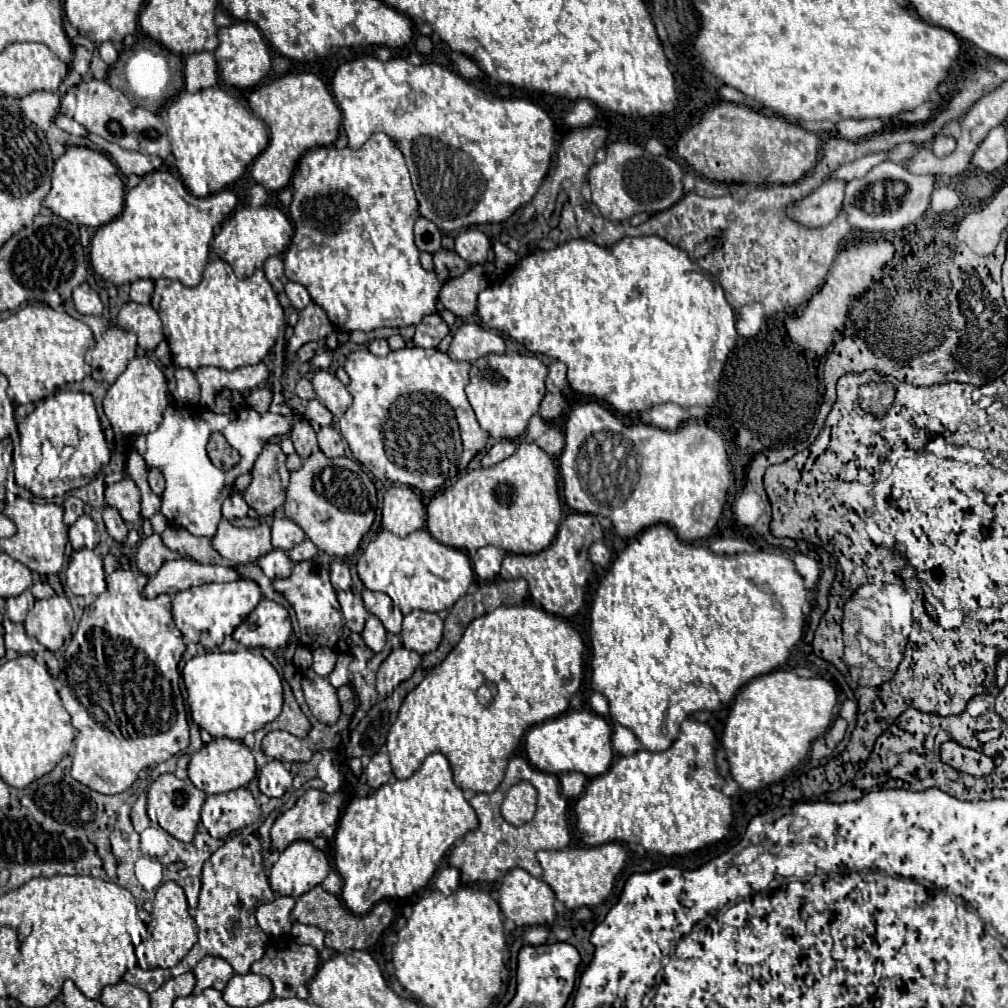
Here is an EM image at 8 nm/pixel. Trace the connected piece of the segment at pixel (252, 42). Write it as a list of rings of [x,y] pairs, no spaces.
[[[235,22],[227,28],[219,28],[219,46],[215,50],[215,58],[219,64],[219,74],[227,86],[235,88],[253,88],[257,86],[271,70],[271,56],[265,38],[259,28],[251,22]]]

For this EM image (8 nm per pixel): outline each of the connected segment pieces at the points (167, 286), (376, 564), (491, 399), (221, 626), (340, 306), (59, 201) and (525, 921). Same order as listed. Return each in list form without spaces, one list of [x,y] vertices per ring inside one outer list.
[[[211,260],[205,266],[201,284],[193,288],[177,280],[155,280],[153,296],[157,296],[157,310],[173,362],[189,370],[197,370],[199,366],[235,370],[239,366],[259,364],[286,326],[277,292],[267,282],[263,270],[241,280],[223,260]]]
[[[381,530],[377,538],[371,540],[369,546],[361,552],[357,572],[361,582],[369,588],[363,592],[365,608],[377,616],[391,634],[401,634],[403,614],[409,614],[415,608],[425,612],[451,608],[461,596],[467,594],[467,588],[473,582],[473,570],[467,554],[437,542],[425,530],[417,530],[407,538],[399,538],[389,530]]]
[[[487,354],[481,356],[471,364],[469,372],[471,382],[465,388],[465,394],[469,398],[469,404],[481,424],[481,428],[495,440],[501,438],[517,438],[525,432],[527,422],[533,414],[539,410],[539,402],[545,396],[545,378],[547,378],[547,366],[537,356],[523,356],[523,354]]]
[[[249,578],[227,584],[201,584],[175,594],[171,614],[175,626],[181,630],[183,636],[187,636],[191,642],[205,646],[207,650],[217,650],[223,644],[223,638],[229,636],[249,616],[259,600],[261,588]]]
[[[375,132],[359,150],[353,150],[349,146],[345,148],[337,148],[337,146],[319,146],[319,148],[313,148],[309,152],[303,154],[297,170],[295,170],[295,176],[291,180],[291,188],[293,188],[293,200],[287,208],[287,216],[289,220],[293,222],[293,228],[295,228],[295,234],[291,238],[291,244],[289,248],[283,252],[283,260],[285,260],[285,276],[293,282],[299,282],[307,288],[311,300],[315,304],[319,304],[325,312],[327,312],[327,318],[329,322],[341,330],[341,332],[353,332],[353,330],[363,330],[363,332],[369,332],[369,330],[375,330],[375,328],[381,328],[381,326],[391,326],[391,328],[403,328],[403,326],[411,326],[411,324],[419,324],[423,320],[423,316],[429,316],[429,314],[435,314],[437,312],[437,298],[439,298],[439,292],[441,292],[441,282],[439,278],[435,276],[435,272],[427,272],[421,262],[419,262],[419,250],[413,242],[413,224],[415,220],[419,218],[419,212],[417,212],[417,198],[415,198],[415,190],[411,186],[411,174],[405,166],[405,158],[403,158],[403,152],[399,150],[399,146],[383,132]]]
[[[69,146],[65,154],[55,160],[51,182],[53,182],[53,188],[47,194],[43,204],[53,214],[73,224],[99,228],[123,212],[125,186],[123,186],[121,174],[113,166],[113,162],[97,150],[91,150],[85,146]]]
[[[511,868],[499,888],[499,908],[517,926],[539,926],[555,920],[555,894],[543,880],[523,868]]]

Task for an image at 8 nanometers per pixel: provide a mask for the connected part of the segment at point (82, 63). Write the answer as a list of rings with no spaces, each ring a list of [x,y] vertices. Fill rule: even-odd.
[[[77,46],[71,68],[73,68],[75,72],[79,72],[81,76],[85,76],[87,70],[89,70],[89,62],[91,62],[91,52],[89,52],[87,48],[83,48],[83,46]]]

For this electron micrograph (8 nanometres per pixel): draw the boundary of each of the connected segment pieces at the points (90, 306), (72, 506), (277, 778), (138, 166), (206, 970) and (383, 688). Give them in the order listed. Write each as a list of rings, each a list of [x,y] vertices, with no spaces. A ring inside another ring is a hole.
[[[83,282],[81,286],[73,290],[73,302],[79,314],[101,314],[103,312],[103,302],[99,294],[87,282]]]
[[[69,496],[67,500],[65,500],[65,504],[63,504],[63,512],[65,512],[65,524],[67,526],[71,526],[81,514],[83,514],[83,500],[79,500],[79,498],[75,498],[75,496]]]
[[[269,760],[259,774],[259,790],[269,798],[281,798],[291,786],[293,774],[279,760]]]
[[[88,133],[87,138],[97,144],[99,148],[103,148],[105,152],[109,152],[111,158],[115,160],[117,168],[125,176],[131,176],[131,174],[145,176],[149,172],[160,169],[163,165],[163,160],[160,157],[141,154],[141,152],[133,152],[133,150],[125,150],[125,148],[121,148],[117,144],[111,144],[111,142],[107,142],[107,140],[96,134]]]
[[[205,956],[203,960],[197,962],[197,966],[193,968],[193,974],[197,980],[193,994],[201,994],[205,988],[223,990],[233,976],[233,968],[223,958]]]
[[[405,646],[391,650],[391,654],[383,660],[377,672],[377,692],[381,698],[393,692],[397,684],[411,678],[415,668],[419,666],[421,656],[415,650],[407,650]]]

